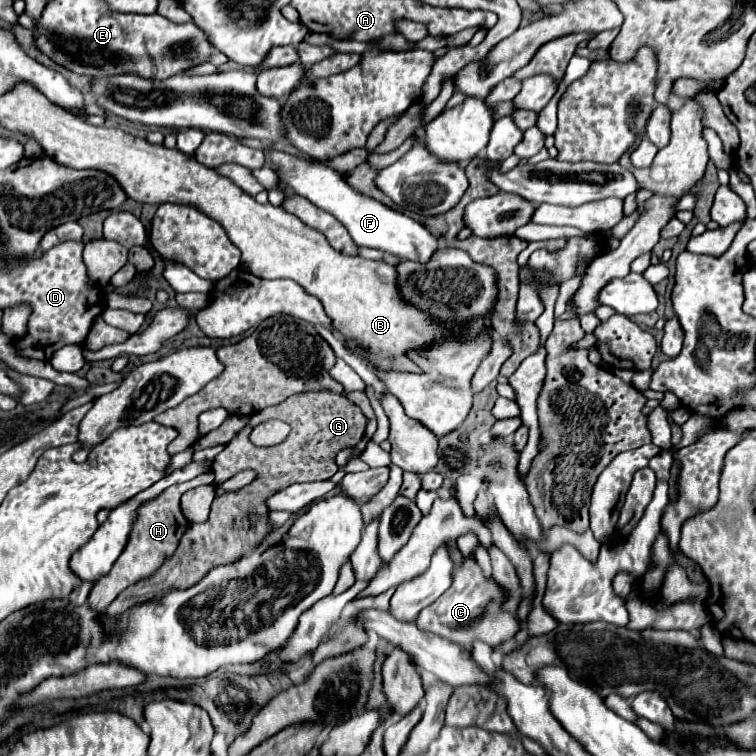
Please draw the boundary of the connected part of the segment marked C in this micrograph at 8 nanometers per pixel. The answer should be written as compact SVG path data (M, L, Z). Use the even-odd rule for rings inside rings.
M467 555L453 569L453 587L449 587L433 605L425 607L417 615L415 623L423 631L431 631L457 643L467 653L473 651L475 641L483 641L489 647L495 647L503 641L513 639L519 629L517 613L505 611L507 599L507 591L493 577L485 577L475 557Z

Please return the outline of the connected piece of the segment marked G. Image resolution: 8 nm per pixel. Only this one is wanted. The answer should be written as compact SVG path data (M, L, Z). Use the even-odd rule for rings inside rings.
M309 391L299 393L275 407L267 407L255 415L251 415L249 423L225 445L225 449L215 457L213 463L213 475L215 485L225 483L239 471L251 469L257 473L257 477L245 485L239 491L225 491L223 495L215 497L211 505L211 515L205 523L191 525L189 531L181 537L181 543L177 551L147 579L141 579L139 583L127 587L107 609L105 613L123 613L123 609L129 609L133 603L147 601L151 597L163 597L167 589L187 589L201 581L201 577L213 569L215 565L231 563L239 557L249 555L269 533L271 525L267 523L267 507L263 505L263 497L267 493L275 493L279 489L285 489L293 483L305 483L305 481L323 481L331 479L339 467L335 463L335 455L345 449L353 447L365 433L367 417L361 413L361 409L351 403L347 397L329 393L329 391ZM269 419L281 419L291 425L289 437L271 447L255 447L249 441L249 433L255 425L269 421ZM247 513L255 513L253 517L247 517Z

